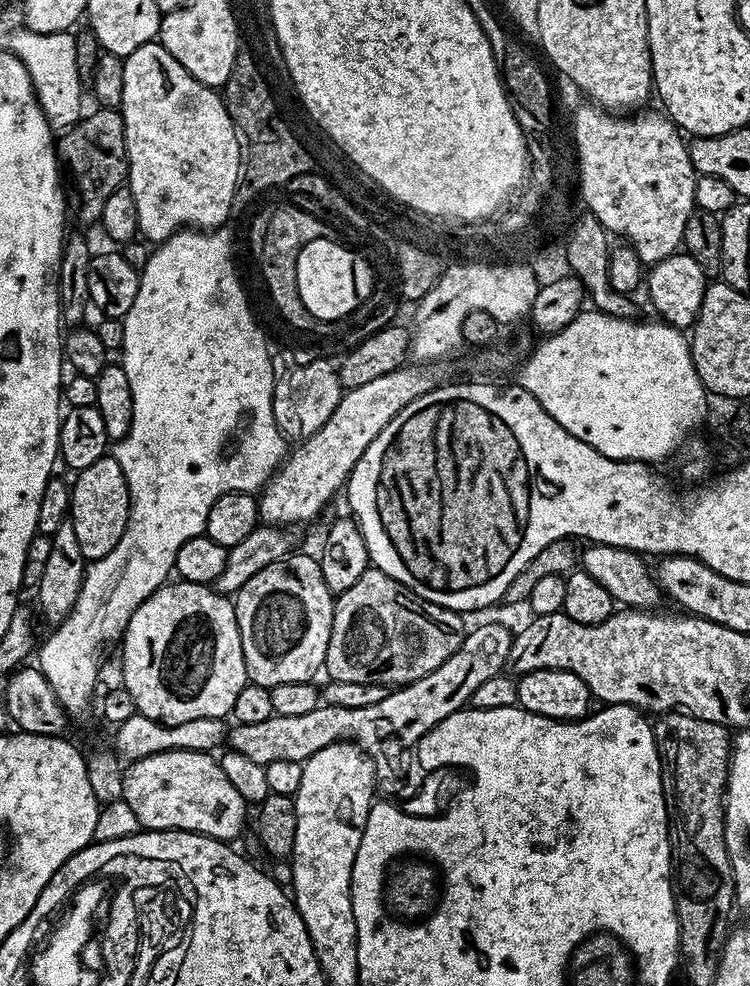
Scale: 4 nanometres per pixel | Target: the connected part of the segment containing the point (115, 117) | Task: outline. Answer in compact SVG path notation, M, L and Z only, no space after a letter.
M97 107L95 111L77 128L69 127L69 132L61 140L59 137L54 144L59 163L66 172L68 167L69 174L76 176L76 188L80 191L80 208L84 211L80 220L84 224L93 225L99 221L106 198L117 192L128 178L124 120L114 108Z

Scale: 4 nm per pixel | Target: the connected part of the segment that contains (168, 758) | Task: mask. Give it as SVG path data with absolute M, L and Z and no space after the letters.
M170 749L169 752L150 754L135 760L124 768L124 798L126 806L134 810L141 829L153 832L196 832L215 840L236 842L244 828L244 815L250 810L241 794L226 778L219 759L208 752L191 752L186 749Z

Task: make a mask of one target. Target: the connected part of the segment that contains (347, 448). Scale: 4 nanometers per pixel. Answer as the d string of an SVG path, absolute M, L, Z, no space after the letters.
M408 367L395 368L390 374L370 378L370 382L362 386L347 389L326 424L287 453L278 471L258 496L260 518L264 524L297 526L314 519L331 502L332 495L347 485L348 476L354 470L358 458L362 458L366 446L370 446L370 442L382 434L386 422L390 422L390 418L394 418L402 406L438 387L436 372L432 369L435 367Z

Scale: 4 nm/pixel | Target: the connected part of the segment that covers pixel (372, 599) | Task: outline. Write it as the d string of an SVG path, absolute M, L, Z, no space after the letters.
M370 566L350 590L335 597L323 671L338 682L413 684L453 656L465 635L461 613L414 594L382 570Z

